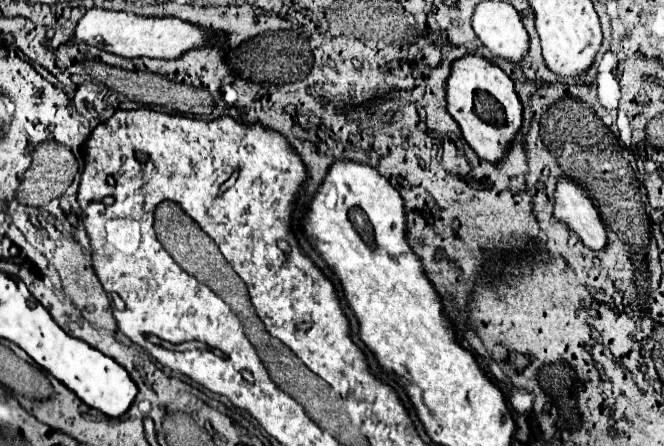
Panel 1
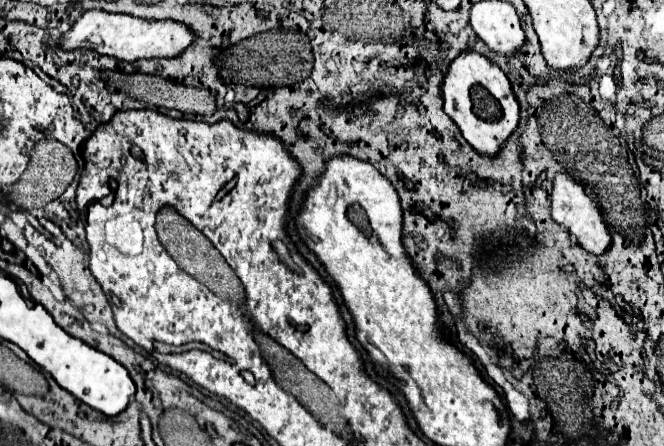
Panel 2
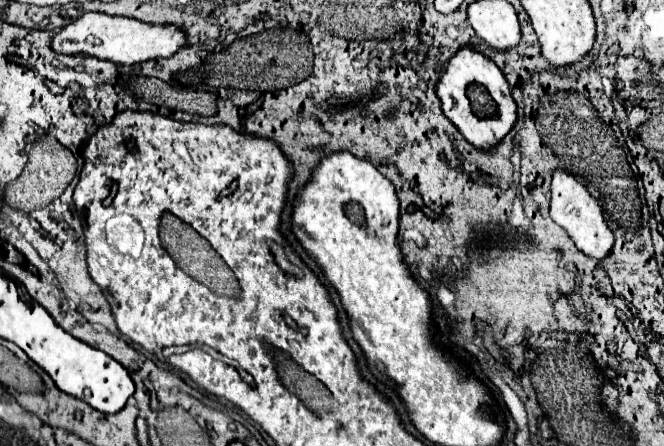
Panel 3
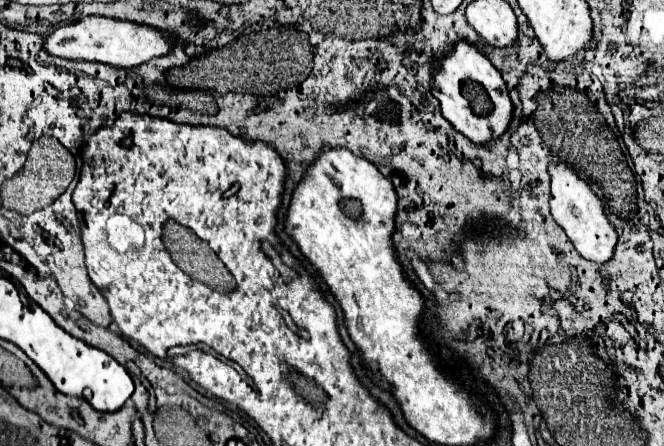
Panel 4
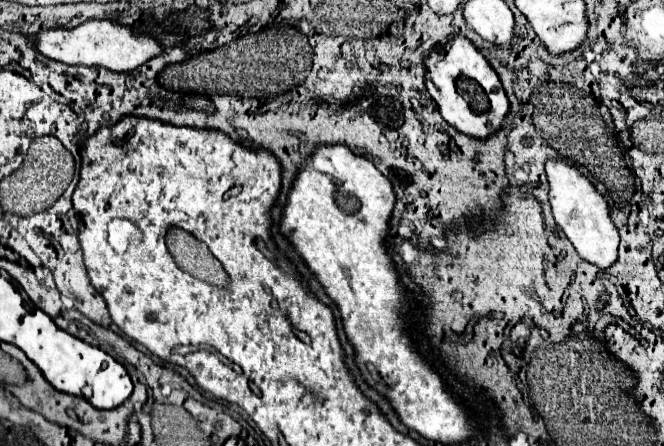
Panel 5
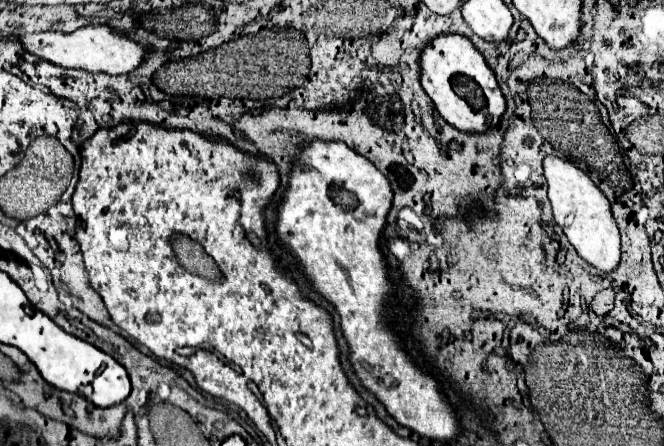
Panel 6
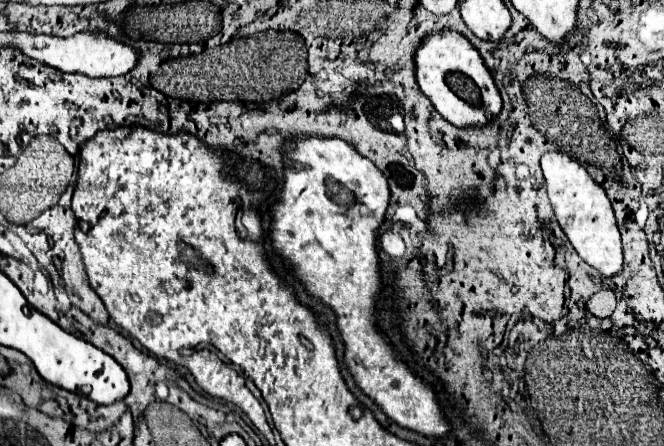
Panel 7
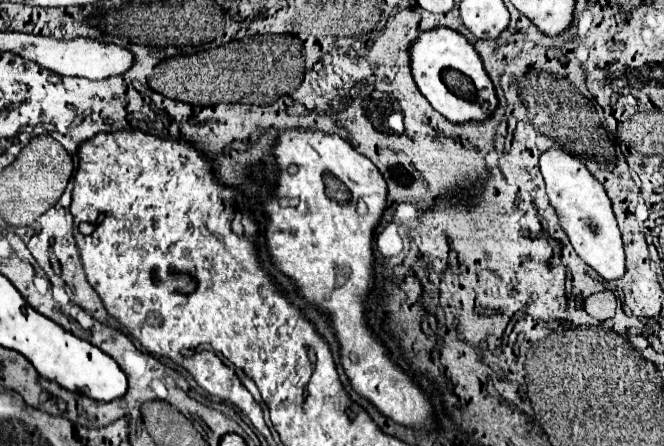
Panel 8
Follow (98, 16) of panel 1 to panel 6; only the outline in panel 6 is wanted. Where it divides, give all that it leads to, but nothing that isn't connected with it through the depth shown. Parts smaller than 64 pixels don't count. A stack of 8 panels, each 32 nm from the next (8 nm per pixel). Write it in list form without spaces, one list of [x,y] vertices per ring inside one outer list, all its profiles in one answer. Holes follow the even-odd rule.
[[[86,26],[72,34],[62,32],[40,32],[40,34],[14,34],[26,52],[46,60],[50,64],[62,66],[66,70],[86,70],[90,74],[128,74],[140,66],[142,58],[150,48],[134,42],[128,34],[120,34],[110,30],[108,26]]]

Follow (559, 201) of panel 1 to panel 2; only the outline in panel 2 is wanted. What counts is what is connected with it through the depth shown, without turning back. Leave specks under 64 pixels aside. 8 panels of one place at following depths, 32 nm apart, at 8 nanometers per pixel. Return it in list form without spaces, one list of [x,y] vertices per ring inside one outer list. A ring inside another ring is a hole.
[[[560,172],[554,176],[554,186],[552,186],[552,220],[558,222],[560,226],[564,226],[570,236],[576,238],[576,242],[580,244],[580,248],[584,248],[590,254],[604,254],[610,244],[612,244],[612,236],[610,230],[602,218],[602,210],[596,204],[596,200],[592,200],[586,194],[586,188],[582,182],[574,180],[572,176],[568,176],[566,172]]]

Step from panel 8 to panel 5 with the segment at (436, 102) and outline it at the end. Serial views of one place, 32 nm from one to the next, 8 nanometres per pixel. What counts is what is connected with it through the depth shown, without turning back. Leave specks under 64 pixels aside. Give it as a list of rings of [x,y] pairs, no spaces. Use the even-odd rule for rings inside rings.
[[[454,36],[442,40],[436,50],[426,56],[424,64],[426,90],[450,126],[474,138],[486,138],[502,128],[502,122],[508,114],[508,98],[494,68],[468,38]]]

